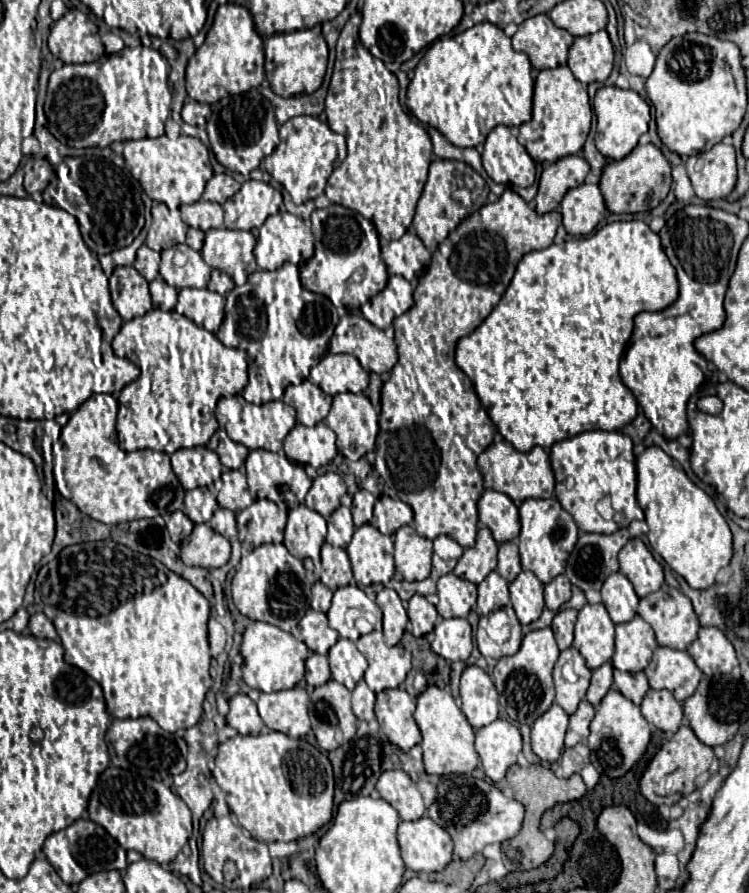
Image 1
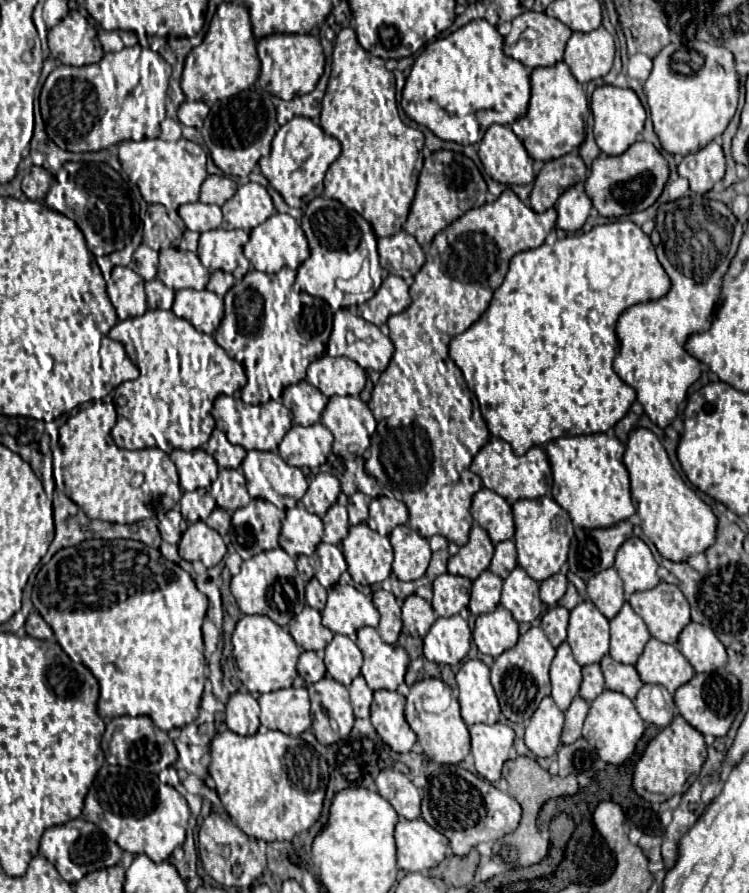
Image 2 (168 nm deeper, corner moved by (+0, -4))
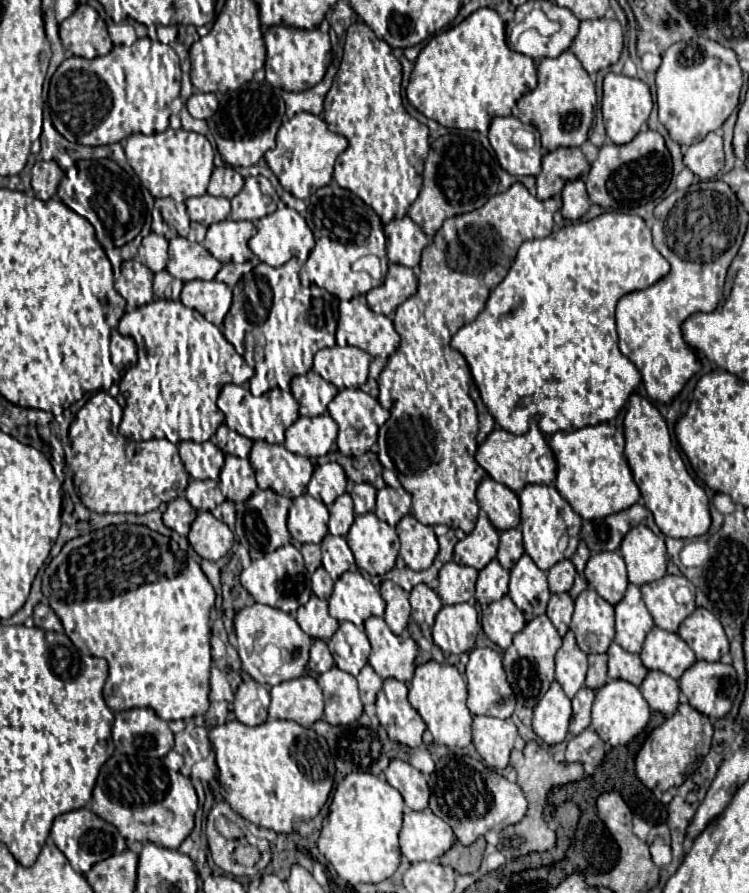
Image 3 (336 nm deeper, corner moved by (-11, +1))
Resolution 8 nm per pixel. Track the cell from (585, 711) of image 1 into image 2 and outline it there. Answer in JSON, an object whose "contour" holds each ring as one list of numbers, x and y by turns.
{"contour":[[575,698,569,706,569,710,565,712,565,728,563,728,563,744,573,744,579,736,581,736,581,728,583,728,583,722,589,714,589,704,583,700,583,698]]}

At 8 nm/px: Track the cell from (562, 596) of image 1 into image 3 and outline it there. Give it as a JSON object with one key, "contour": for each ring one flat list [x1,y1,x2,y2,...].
{"contour":[[568,559,558,561,552,569,548,569,548,587,550,587,550,593,570,591,574,577,576,577,576,569,574,569,572,561,568,561]]}

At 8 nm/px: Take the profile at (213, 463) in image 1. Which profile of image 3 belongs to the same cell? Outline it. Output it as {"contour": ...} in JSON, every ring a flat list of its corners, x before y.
{"contour":[[154,297,154,300,148,305,142,305,126,313,117,327,121,335,130,335,136,341,138,361,140,361,140,365,130,367,120,381,120,395,124,397,126,405,124,405,119,433,134,441,166,438,174,444,183,440,204,443,213,436,224,421,224,414,216,404,220,389,226,383,244,385,254,375,254,369,248,367,244,357,240,357,232,347,232,343,226,341,220,327,206,321,198,311,182,305,180,299,166,301]]}

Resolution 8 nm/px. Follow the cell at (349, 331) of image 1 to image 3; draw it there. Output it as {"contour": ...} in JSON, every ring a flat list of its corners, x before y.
{"contour":[[354,297,350,301,340,301,340,319,336,331,336,343,340,347,354,345,366,353,390,357,398,343,400,335,396,333,392,321,386,315,374,313,364,297]]}

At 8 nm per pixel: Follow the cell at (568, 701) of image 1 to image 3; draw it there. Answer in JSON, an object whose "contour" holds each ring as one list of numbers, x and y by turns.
{"contour":[[568,631,564,635,562,647,556,653,556,681,562,685,568,697,574,697,576,691,584,685,586,667,586,653,576,645,572,631]]}

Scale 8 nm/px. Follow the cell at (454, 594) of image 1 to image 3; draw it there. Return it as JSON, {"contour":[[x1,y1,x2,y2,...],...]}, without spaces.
{"contour":[[454,561,444,563,438,573,438,595,442,597,442,603,456,605,474,597,476,577,478,571,472,567,458,565]]}

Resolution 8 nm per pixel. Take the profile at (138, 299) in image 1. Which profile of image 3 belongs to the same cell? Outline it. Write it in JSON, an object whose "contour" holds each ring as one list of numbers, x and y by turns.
{"contour":[[130,259,122,263,121,277,115,280,115,289,128,301,128,309,152,303,152,279,154,273,148,271,140,261]]}

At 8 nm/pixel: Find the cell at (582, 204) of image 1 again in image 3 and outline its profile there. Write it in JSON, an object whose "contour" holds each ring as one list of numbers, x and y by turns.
{"contour":[[582,179,568,181,562,189,562,209,560,209,562,217,576,221,588,211,588,207,590,207,590,199,586,193,584,181]]}

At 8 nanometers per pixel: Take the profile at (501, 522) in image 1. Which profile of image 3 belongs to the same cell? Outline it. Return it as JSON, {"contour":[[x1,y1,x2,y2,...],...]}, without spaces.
{"contour":[[484,477,476,491,480,509,488,515,492,525,498,531,514,529,520,525,520,501,518,495,506,485,494,481,492,477]]}

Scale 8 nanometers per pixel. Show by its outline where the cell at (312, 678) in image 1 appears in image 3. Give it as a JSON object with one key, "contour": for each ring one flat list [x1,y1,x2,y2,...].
{"contour":[[316,639,316,641,314,641,314,645,312,645,312,649,310,649,308,667,310,667,314,673,324,673,324,671,328,671,330,667,334,667,332,653,328,651,328,645,326,645,322,639]]}

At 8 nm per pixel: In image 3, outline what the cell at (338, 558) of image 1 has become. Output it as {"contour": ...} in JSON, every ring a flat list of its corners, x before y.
{"contour":[[326,535,320,543,322,547,322,565,330,573,330,577,336,581,344,571,348,571,354,565,352,551,344,537]]}

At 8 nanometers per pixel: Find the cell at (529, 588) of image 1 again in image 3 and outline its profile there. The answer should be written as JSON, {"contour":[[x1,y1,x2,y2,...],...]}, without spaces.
{"contour":[[524,553,512,567,508,595,518,609,532,615,542,615,550,599,546,573,534,565,534,561]]}

